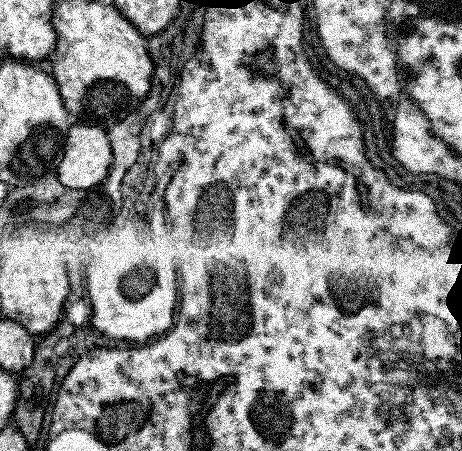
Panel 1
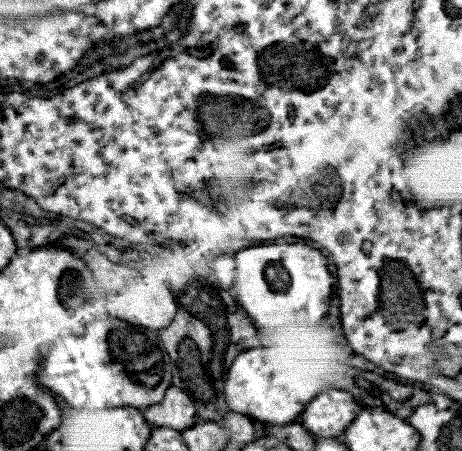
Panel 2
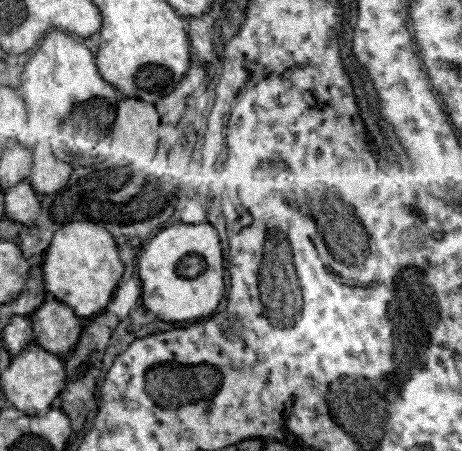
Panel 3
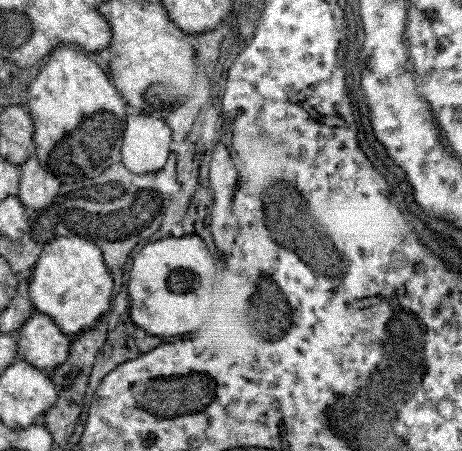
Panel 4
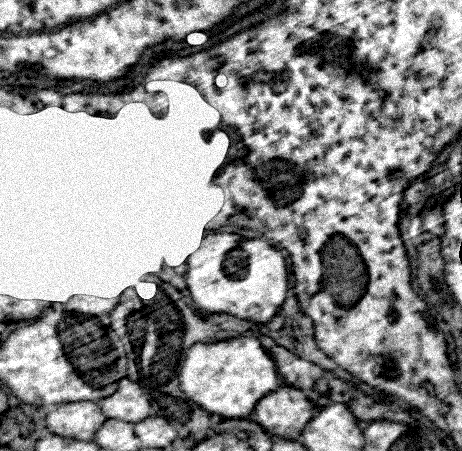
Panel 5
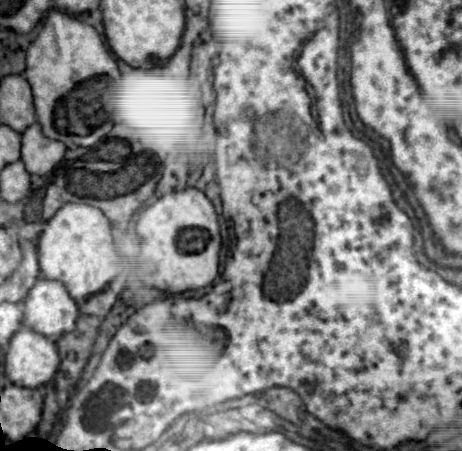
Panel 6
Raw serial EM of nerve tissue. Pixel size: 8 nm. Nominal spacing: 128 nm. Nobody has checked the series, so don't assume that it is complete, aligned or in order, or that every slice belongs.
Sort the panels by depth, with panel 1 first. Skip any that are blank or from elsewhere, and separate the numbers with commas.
1, 2, 3, 4, 5, 6

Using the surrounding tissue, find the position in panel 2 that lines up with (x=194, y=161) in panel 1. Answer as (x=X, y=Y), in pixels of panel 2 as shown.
(x=144, y=208)

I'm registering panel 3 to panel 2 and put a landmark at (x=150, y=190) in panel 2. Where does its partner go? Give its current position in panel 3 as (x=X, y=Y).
(x=256, y=149)

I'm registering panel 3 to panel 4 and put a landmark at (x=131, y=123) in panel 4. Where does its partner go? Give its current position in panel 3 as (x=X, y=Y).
(x=123, y=105)

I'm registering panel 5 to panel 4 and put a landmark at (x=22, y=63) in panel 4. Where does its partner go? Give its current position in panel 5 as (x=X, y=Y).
(x=6, y=410)

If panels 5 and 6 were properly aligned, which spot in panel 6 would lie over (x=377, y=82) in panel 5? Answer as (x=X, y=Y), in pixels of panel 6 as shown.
(x=388, y=360)

